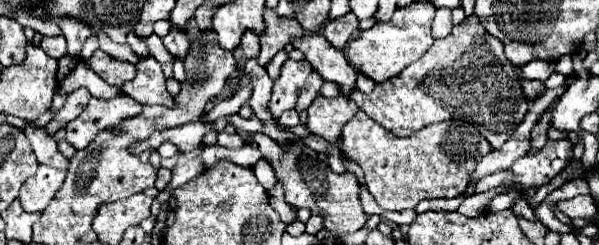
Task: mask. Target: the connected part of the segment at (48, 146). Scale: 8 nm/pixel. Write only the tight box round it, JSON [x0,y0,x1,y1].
[23,127,69,169]

